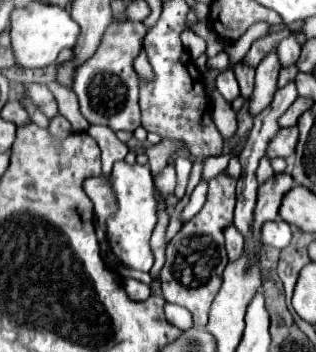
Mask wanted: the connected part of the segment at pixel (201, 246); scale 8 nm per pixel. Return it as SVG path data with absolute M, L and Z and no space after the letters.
M221 172L209 182L209 192L203 208L197 216L193 216L177 236L167 244L165 250L165 266L161 270L161 290L163 298L171 304L179 304L187 308L197 326L207 324L207 314L215 294L223 282L223 270L227 266L227 252L223 230L233 224L233 208L235 208L235 184L237 180Z

